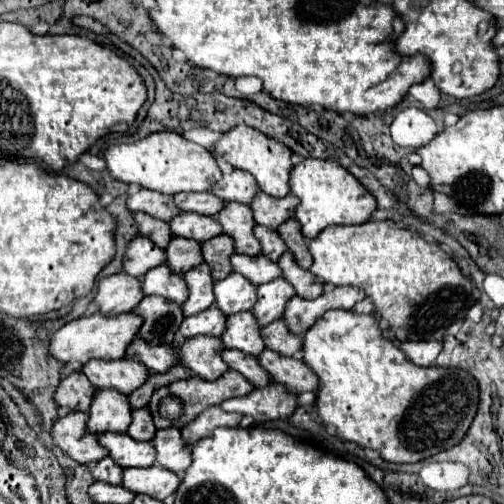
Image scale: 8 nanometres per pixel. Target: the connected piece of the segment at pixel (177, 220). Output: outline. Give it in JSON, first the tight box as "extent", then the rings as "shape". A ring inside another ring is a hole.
{"extent":[168,213,222,243],"shape":[[[180,213],[174,217],[174,221],[168,221],[168,225],[172,235],[194,239],[198,243],[208,241],[210,237],[222,233],[222,227],[218,225],[218,221],[196,213]]]}

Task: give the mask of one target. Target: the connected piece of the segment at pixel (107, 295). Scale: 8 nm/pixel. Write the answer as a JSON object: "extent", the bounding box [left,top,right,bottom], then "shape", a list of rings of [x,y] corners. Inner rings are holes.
{"extent":[94,273,142,317],"shape":[[[116,273],[104,277],[98,283],[94,303],[98,305],[98,313],[104,317],[116,317],[120,313],[128,313],[142,301],[142,291],[138,289],[136,277],[126,277],[126,273]]]}

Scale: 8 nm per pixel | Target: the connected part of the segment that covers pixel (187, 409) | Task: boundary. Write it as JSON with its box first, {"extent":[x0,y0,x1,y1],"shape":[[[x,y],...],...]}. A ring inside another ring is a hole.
{"extent":[148,371,254,429],"shape":[[[226,371],[222,377],[218,377],[218,379],[214,379],[214,381],[198,381],[198,377],[190,377],[190,379],[180,379],[180,381],[176,381],[176,383],[172,383],[168,389],[166,389],[166,387],[158,389],[158,391],[152,395],[148,409],[150,409],[152,417],[154,417],[156,429],[164,429],[164,427],[170,427],[170,425],[176,425],[178,429],[182,429],[182,427],[186,427],[190,421],[194,421],[194,417],[198,417],[204,409],[208,409],[208,407],[212,407],[212,405],[220,405],[222,401],[232,399],[232,397],[244,397],[244,395],[248,395],[252,389],[254,389],[254,387],[252,387],[240,373],[234,373],[234,371]],[[166,393],[168,393],[168,395],[178,395],[178,397],[184,401],[184,413],[182,413],[182,417],[178,417],[176,421],[162,419],[162,417],[158,415],[158,401],[160,401]]]}

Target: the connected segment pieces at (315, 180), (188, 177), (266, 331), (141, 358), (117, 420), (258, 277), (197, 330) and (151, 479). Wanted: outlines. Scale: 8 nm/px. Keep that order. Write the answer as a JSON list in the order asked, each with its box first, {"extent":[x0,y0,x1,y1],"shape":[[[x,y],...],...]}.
[{"extent":[290,159,376,239],"shape":[[[306,159],[290,171],[290,195],[300,199],[296,207],[296,219],[302,225],[302,235],[314,239],[322,229],[330,225],[360,225],[366,223],[376,209],[374,197],[336,161]]]},{"extent":[104,131,222,195],"shape":[[[170,131],[154,133],[136,143],[112,145],[104,153],[104,161],[114,179],[122,183],[134,183],[164,195],[174,195],[182,191],[208,191],[216,181],[222,179],[222,173],[208,149],[190,143],[182,135]]]},{"extent":[262,319,302,357],"shape":[[[282,319],[262,327],[262,339],[268,349],[274,349],[282,357],[294,357],[302,347],[302,341],[286,329]]]},{"extent":[124,337,176,373],"shape":[[[138,337],[126,349],[124,359],[132,359],[142,363],[150,373],[162,373],[176,365],[174,361],[174,345],[146,345],[146,341],[138,341]]]},{"extent":[86,389,130,435],"shape":[[[110,389],[96,391],[88,411],[86,431],[92,435],[102,433],[126,433],[130,425],[130,405],[128,397],[118,397]]]},{"extent":[230,253,282,285],"shape":[[[234,253],[230,257],[230,263],[232,263],[232,271],[244,275],[252,285],[262,285],[282,275],[282,271],[278,271],[278,265],[272,261],[266,261],[266,257],[262,255],[246,257],[246,255]]]},{"extent":[180,307,226,337],"shape":[[[208,307],[206,311],[186,317],[180,325],[180,333],[184,337],[196,337],[196,335],[212,335],[212,337],[220,337],[224,325],[226,315],[218,313],[216,307]]]},{"extent":[122,465,180,501],"shape":[[[158,465],[144,467],[144,469],[124,469],[122,487],[132,493],[150,495],[158,501],[172,495],[180,485],[180,477],[162,469]]]}]

